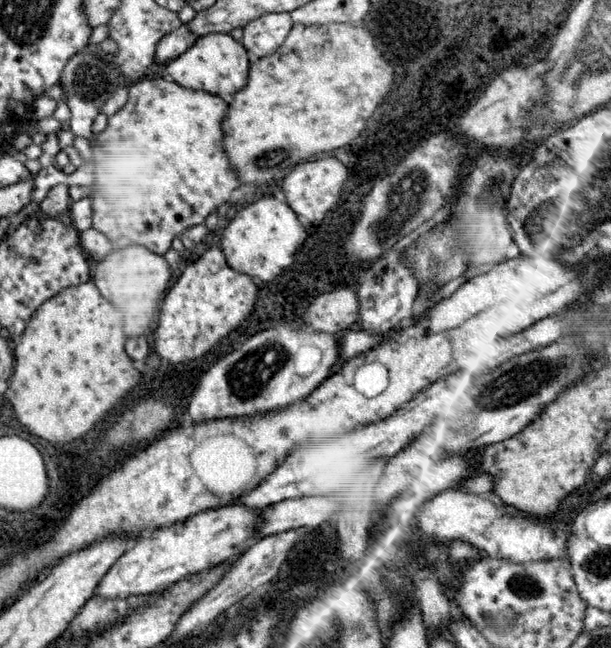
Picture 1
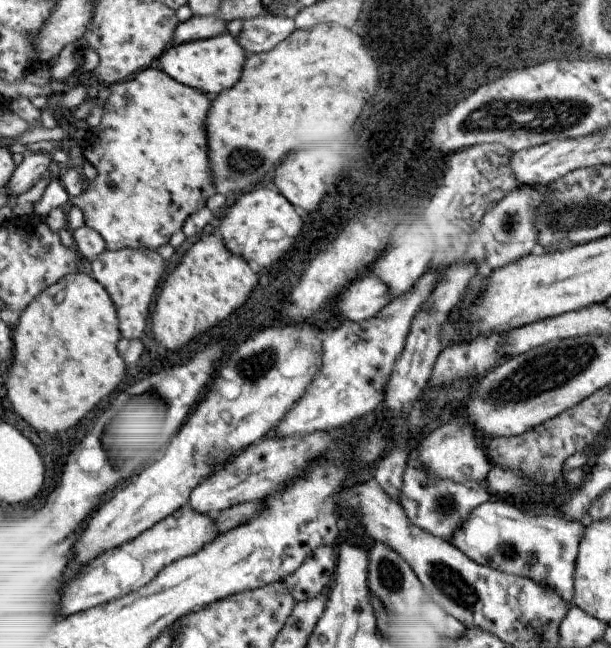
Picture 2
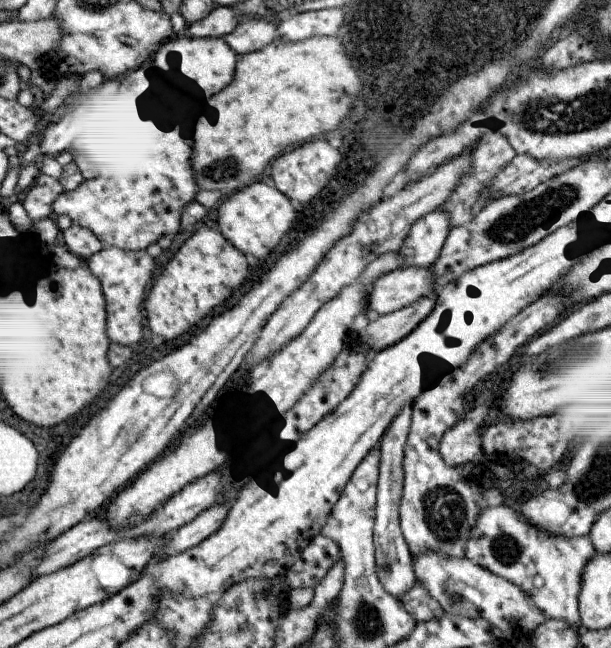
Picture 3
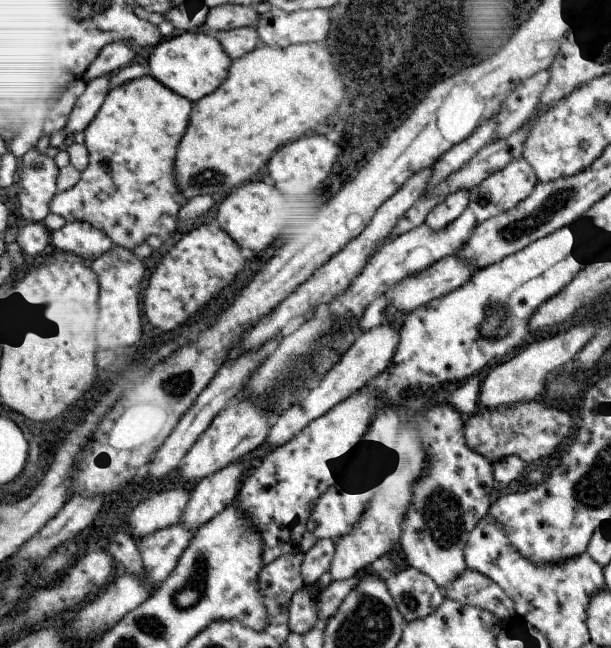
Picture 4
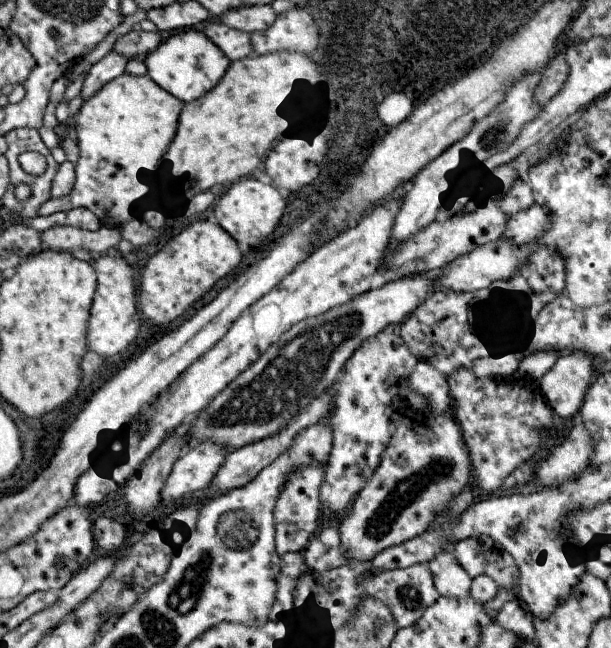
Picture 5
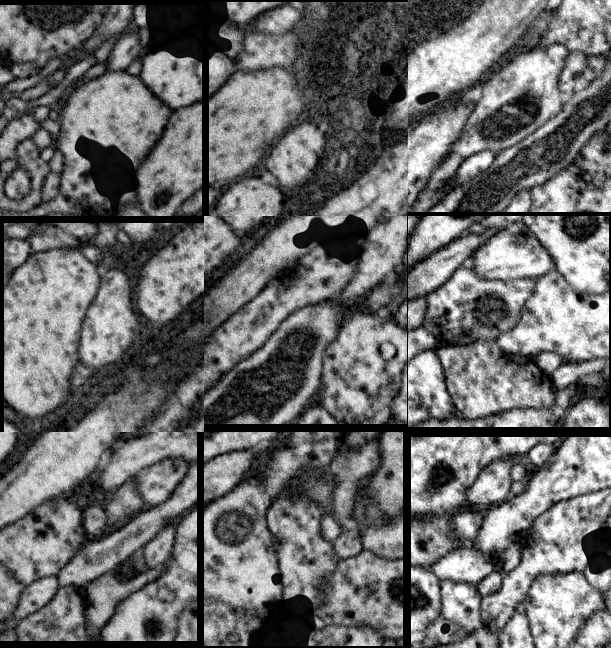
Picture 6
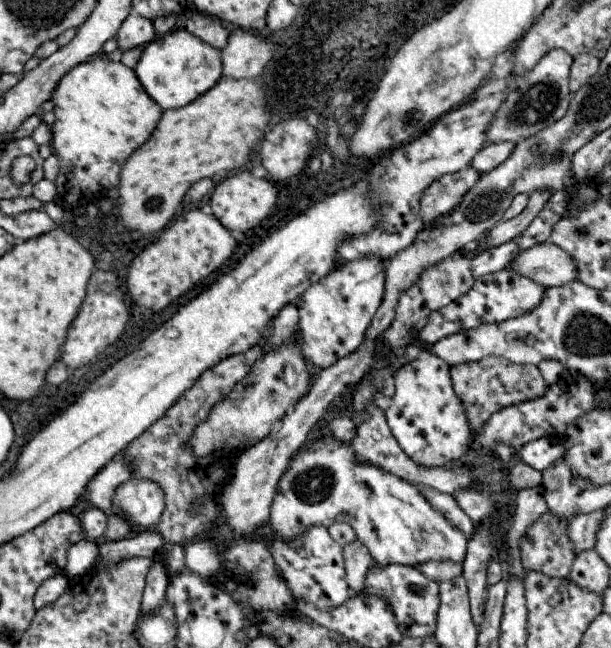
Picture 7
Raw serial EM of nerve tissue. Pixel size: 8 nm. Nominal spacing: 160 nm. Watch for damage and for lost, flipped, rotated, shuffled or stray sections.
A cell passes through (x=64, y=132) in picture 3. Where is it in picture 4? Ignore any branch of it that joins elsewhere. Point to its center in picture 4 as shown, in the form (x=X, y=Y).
(x=86, y=107)

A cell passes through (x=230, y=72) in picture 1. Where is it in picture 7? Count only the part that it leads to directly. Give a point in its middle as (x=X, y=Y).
(x=175, y=69)

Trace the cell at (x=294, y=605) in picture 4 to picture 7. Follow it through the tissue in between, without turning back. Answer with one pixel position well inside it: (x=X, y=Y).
(x=414, y=601)

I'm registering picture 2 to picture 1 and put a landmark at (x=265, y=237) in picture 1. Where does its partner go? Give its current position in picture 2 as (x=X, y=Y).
(x=268, y=233)

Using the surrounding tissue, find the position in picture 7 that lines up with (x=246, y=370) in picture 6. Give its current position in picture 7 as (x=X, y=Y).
(x=247, y=379)

